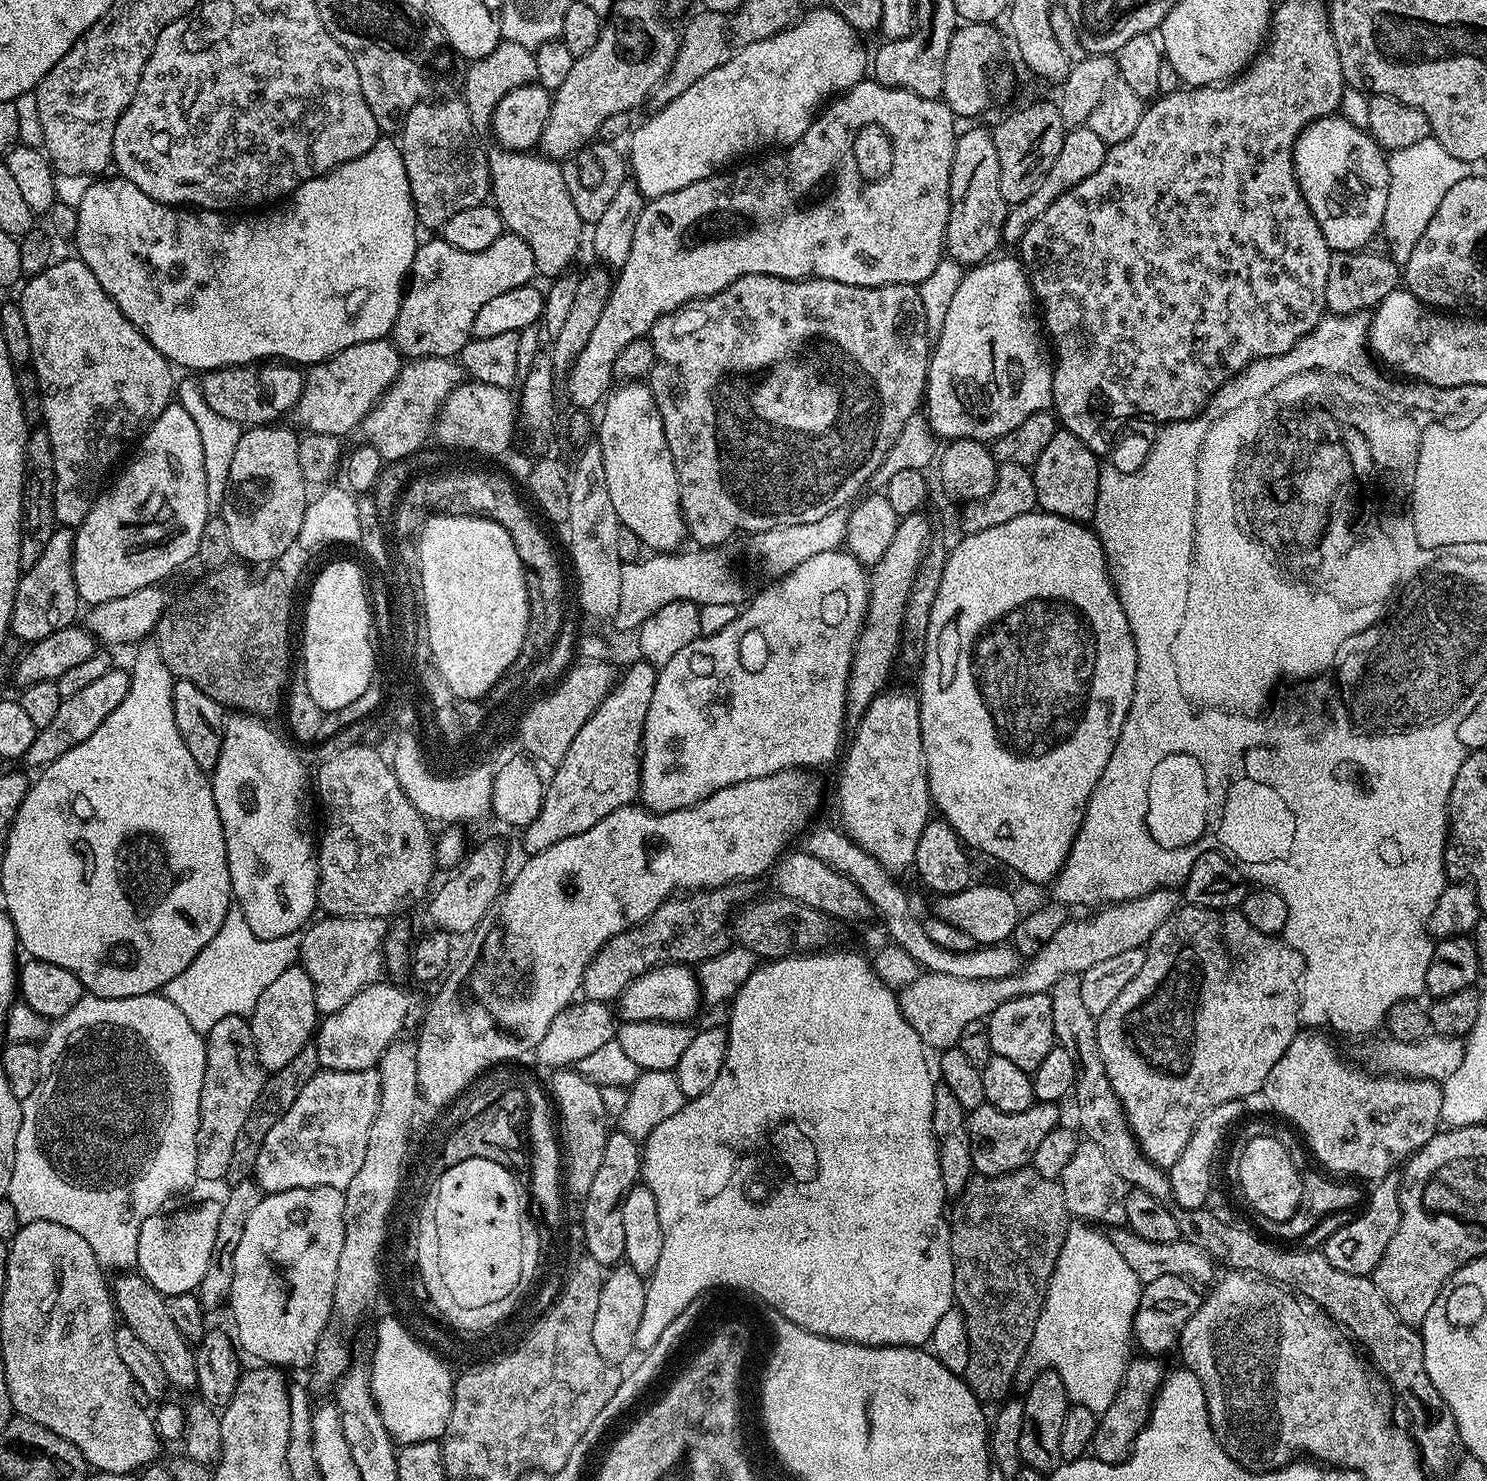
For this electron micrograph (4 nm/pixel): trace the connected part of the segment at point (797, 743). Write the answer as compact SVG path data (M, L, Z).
M846 550L814 554L784 576L773 579L743 609L741 616L733 618L729 624L721 626L717 632L701 634L690 646L678 650L670 662L666 662L656 673L654 698L650 698L650 706L646 710L644 737L640 743L640 792L638 800L650 812L669 812L682 810L710 794L722 790L731 784L743 780L753 780L759 776L769 776L775 772L785 772L788 768L816 770L819 764L828 764L839 757L842 752L840 739L844 736L846 725L846 705L848 702L848 675L854 658L856 640L864 625L864 616L868 613L868 577L865 565L858 562Z

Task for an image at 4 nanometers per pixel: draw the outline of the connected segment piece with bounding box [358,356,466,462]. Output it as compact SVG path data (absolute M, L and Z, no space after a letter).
M431 356L421 360L409 359L401 363L400 372L394 378L394 382L384 393L384 397L370 410L370 414L364 416L364 421L360 423L358 432L363 443L372 444L380 451L380 455L385 461L404 460L407 456L421 451L425 447L424 439L431 437L434 432L436 415L440 412L440 407L446 402L446 398L459 386L465 383L466 373L460 367L459 359L446 356Z

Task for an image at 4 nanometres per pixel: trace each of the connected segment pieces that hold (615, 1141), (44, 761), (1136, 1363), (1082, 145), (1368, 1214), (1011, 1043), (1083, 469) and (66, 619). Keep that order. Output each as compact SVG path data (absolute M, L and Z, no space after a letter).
M619 1130L609 1131L602 1166L594 1173L594 1182L582 1198L582 1225L585 1228L585 1246L594 1256L594 1262L615 1266L624 1260L626 1233L622 1226L624 1195L638 1183L640 1176L641 1145L630 1134Z
M114 666L91 686L85 686L79 694L65 696L50 726L39 729L34 742L30 742L30 750L26 750L23 763L28 763L29 769L43 770L47 764L53 764L58 758L62 758L66 750L74 750L78 742L86 742L86 738L90 738L90 734L94 734L94 730L98 730L98 726L102 726L102 722L106 722L110 714L114 714L122 698L126 698L126 690L130 690L130 675L125 669L123 672L120 666Z
M1140 1354L1137 1357L1137 1360L1136 1357L1129 1359L1128 1369L1124 1372L1124 1381L1114 1402L1110 1402L1110 1410L1099 1413L1096 1421L1096 1433L1092 1439L1090 1452L1095 1459L1107 1464L1122 1464L1128 1459L1132 1443L1136 1440L1136 1435L1144 1429L1144 1423L1152 1412L1152 1401L1156 1399L1156 1393L1159 1392L1166 1375L1166 1369L1160 1365L1159 1359L1147 1354Z
M1086 126L1065 131L1062 151L1058 153L1054 166L1050 166L1050 170L1046 170L1042 182L1038 182L1034 194L1028 195L1024 201L1009 207L1004 219L1003 243L1012 244L1012 246L1019 245L1030 222L1034 222L1034 218L1038 218L1038 214L1043 214L1046 206L1050 206L1062 194L1066 194L1066 190L1078 186L1078 182L1082 182L1082 178L1090 178L1090 174L1094 174L1094 170L1098 170L1098 166L1102 166L1108 149L1109 145L1104 144L1102 138L1098 138L1098 134L1094 134L1094 130L1090 130Z
M1389 1174L1375 1185L1376 1200L1368 1204L1368 1209L1361 1216L1353 1218L1349 1224L1336 1228L1322 1245L1326 1262L1338 1270L1346 1270L1346 1274L1355 1276L1371 1276L1378 1266L1382 1254L1386 1254L1386 1246L1390 1246L1390 1238L1400 1225L1400 1176Z
M1047 992L1003 1000L986 1017L993 1053L1002 1058L1010 1058L1014 1066L1022 1066L1022 1070L1029 1074L1042 1066L1042 1058L1046 1058L1046 1054L1050 1054L1050 1050L1058 1044L1054 1034L1054 1014L1050 1010L1051 1001L1052 997Z
M1057 430L1046 450L1038 454L1038 462L1031 467L1037 505L1043 511L1067 520L1091 521L1096 513L1098 478L1102 467L1101 461L1096 460L1099 460L1097 453L1091 452L1082 438L1067 430Z
M57 527L56 532L50 534L50 542L46 550L42 550L38 562L34 562L34 566L21 575L18 590L14 594L10 629L13 637L35 642L46 638L46 634L54 634L54 630L71 628L77 623L76 611L82 608L82 601L75 584L75 538L73 529Z

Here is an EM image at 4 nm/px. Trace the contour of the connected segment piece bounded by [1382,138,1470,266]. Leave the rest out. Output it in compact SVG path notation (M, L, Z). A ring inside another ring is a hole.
M1429 138L1422 142L1417 142L1415 146L1406 146L1406 150L1398 150L1388 156L1388 173L1390 174L1390 194L1386 194L1386 214L1384 215L1384 226L1382 229L1382 240L1388 243L1387 255L1392 261L1403 266L1410 258L1414 245L1418 238L1426 231L1426 226L1430 226L1430 218L1434 218L1434 213L1442 203L1442 198L1446 198L1446 193L1462 178L1470 175L1470 166L1454 154L1450 154L1442 147L1435 138Z

